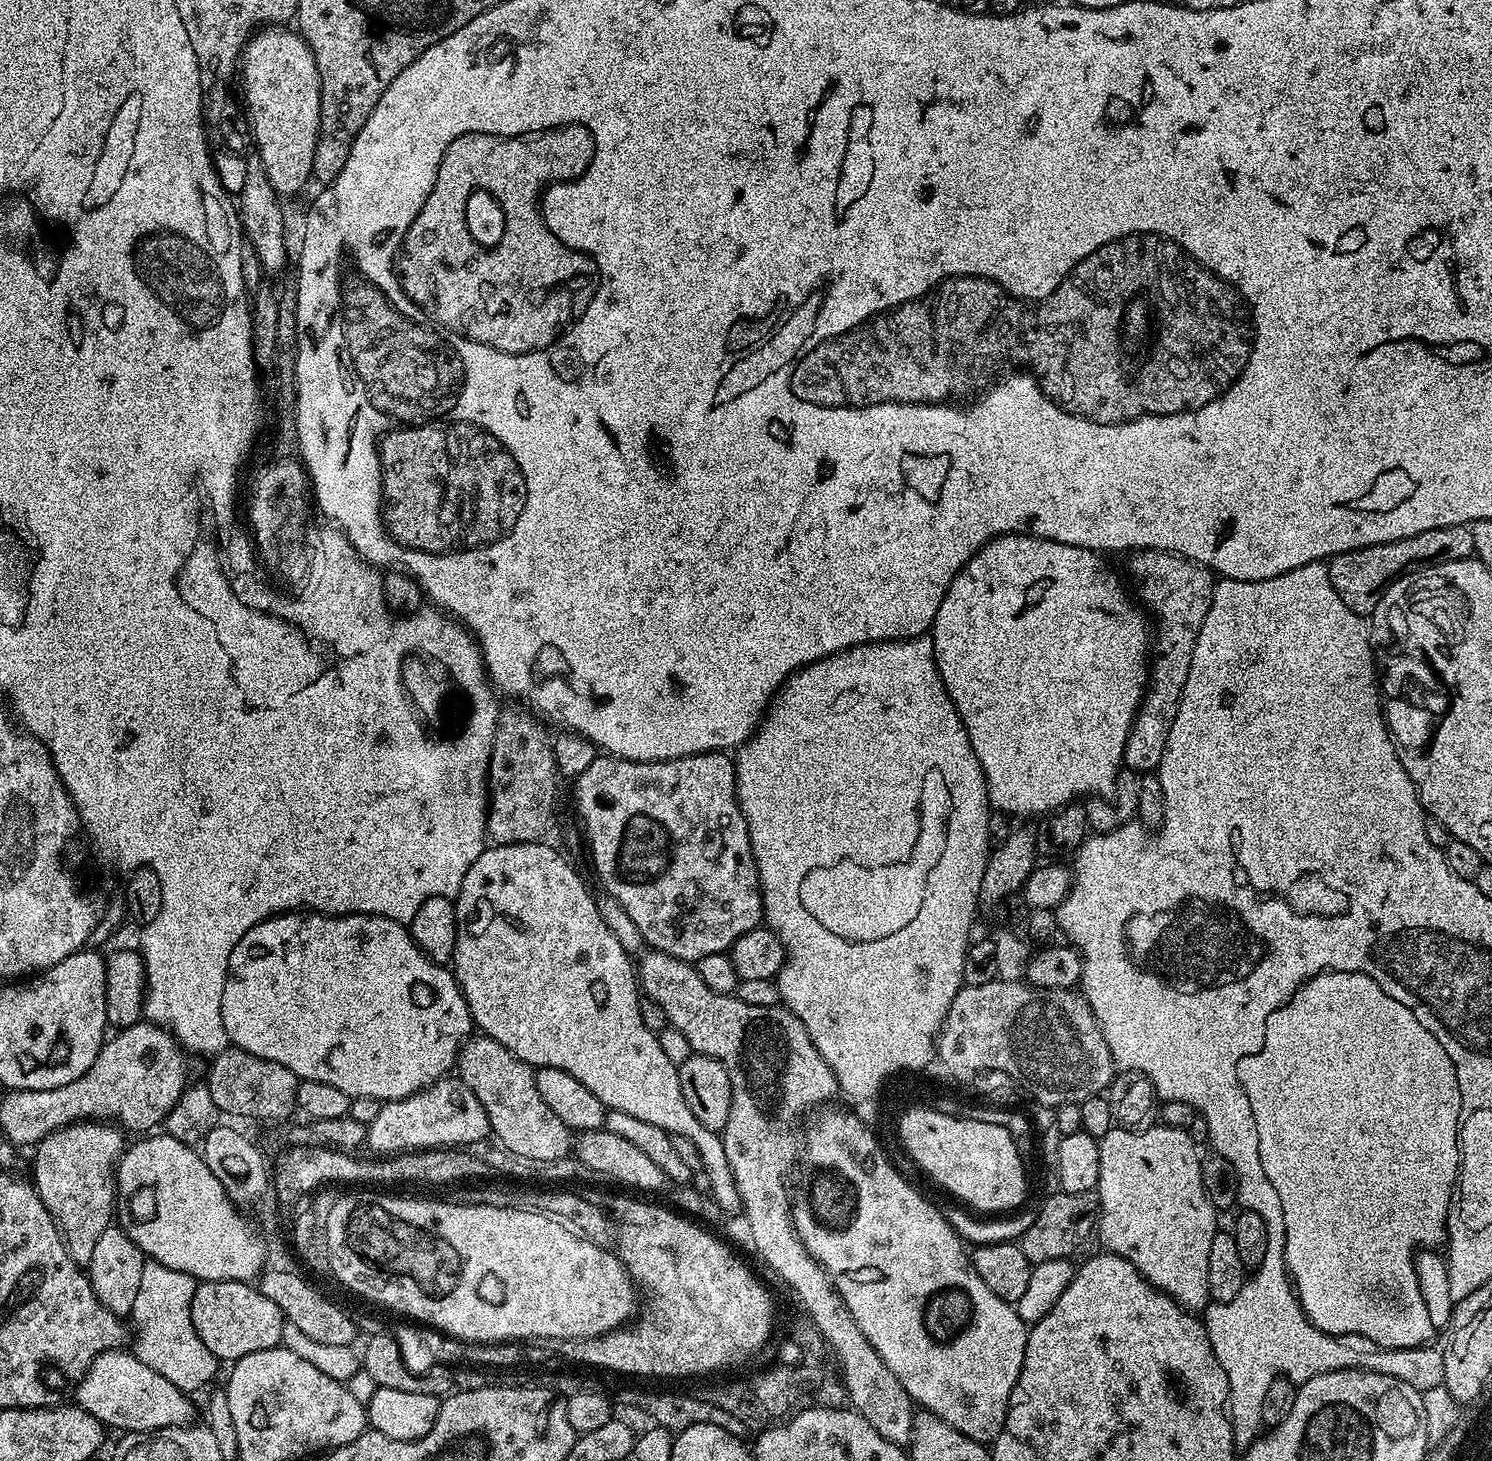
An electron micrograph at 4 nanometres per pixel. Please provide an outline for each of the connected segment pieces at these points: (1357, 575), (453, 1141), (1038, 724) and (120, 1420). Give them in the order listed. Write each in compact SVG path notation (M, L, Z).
M1455 524L1426 530L1410 538L1338 554L1327 561L1328 577L1334 590L1338 590L1338 598L1342 598L1342 602L1346 602L1346 606L1354 610L1354 614L1368 618L1378 606L1382 594L1386 594L1386 590L1395 580L1401 580L1406 574L1429 568L1435 564L1471 560L1473 556L1474 534L1471 527L1466 524Z
M459 1078L435 1080L430 1088L415 1092L401 1100L390 1100L381 1103L378 1118L367 1125L366 1144L372 1147L376 1154L395 1154L398 1152L414 1152L426 1148L455 1148L457 1146L472 1146L479 1140L489 1139L490 1129L486 1110L482 1110L482 1102L474 1098L474 1094Z
M994 536L972 555L970 562L956 575L950 590L946 590L942 606L938 606L938 614L932 623L930 639L934 646L934 659L942 682L968 732L974 754L984 771L988 783L989 805L997 813L1009 818L1040 818L1081 798L1107 797L1115 789L1116 775L1124 762L1124 751L1132 732L1132 723L1148 687L1150 620L1139 607L1136 609L1132 605L1133 597L1130 592L1128 597L1123 582L1100 560L1103 559L1089 548L1066 546L1062 542L1043 540L1041 536Z
M123 1347L111 1348L94 1358L75 1385L75 1407L86 1410L109 1429L120 1428L121 1433L184 1428L197 1419L198 1408L192 1405L193 1397L189 1393L174 1386L174 1382L166 1382L162 1374L150 1370L150 1366L145 1366L136 1357L135 1351L124 1351Z

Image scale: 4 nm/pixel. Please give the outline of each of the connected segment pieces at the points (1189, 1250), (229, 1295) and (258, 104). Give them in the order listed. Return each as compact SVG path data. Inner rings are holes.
M1113 1126L1100 1142L1098 1193L1098 1236L1105 1249L1126 1258L1160 1292L1193 1314L1203 1313L1210 1303L1210 1242L1214 1242L1218 1212L1203 1188L1201 1153L1187 1132L1177 1128L1153 1126L1143 1132L1129 1132Z
M205 1280L197 1283L190 1306L190 1318L198 1338L202 1338L206 1345L206 1350L210 1350L210 1354L214 1354L220 1362L235 1362L246 1354L277 1347L283 1341L286 1323L282 1310L278 1310L278 1306L274 1306L274 1302L270 1302L270 1298L266 1298L259 1287L243 1280Z
M264 26L253 35L252 39L244 45L242 53L242 63L238 68L239 79L244 79L244 104L248 107L248 120L250 132L256 135L256 148L262 166L266 170L266 174L270 178L270 186L274 186L274 190L284 198L292 196L295 192L300 192L307 186L308 180L313 179L312 167L314 166L314 146L320 137L320 75L318 74L318 66L314 62L314 54L310 50L310 46L305 42L299 31L293 30L288 26Z

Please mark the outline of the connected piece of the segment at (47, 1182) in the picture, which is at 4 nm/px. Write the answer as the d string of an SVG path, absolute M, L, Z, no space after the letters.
M82 1120L54 1130L34 1148L36 1161L32 1164L31 1183L46 1210L56 1219L70 1258L81 1266L90 1262L98 1237L114 1220L116 1166L126 1151L123 1135L125 1133L111 1123Z

